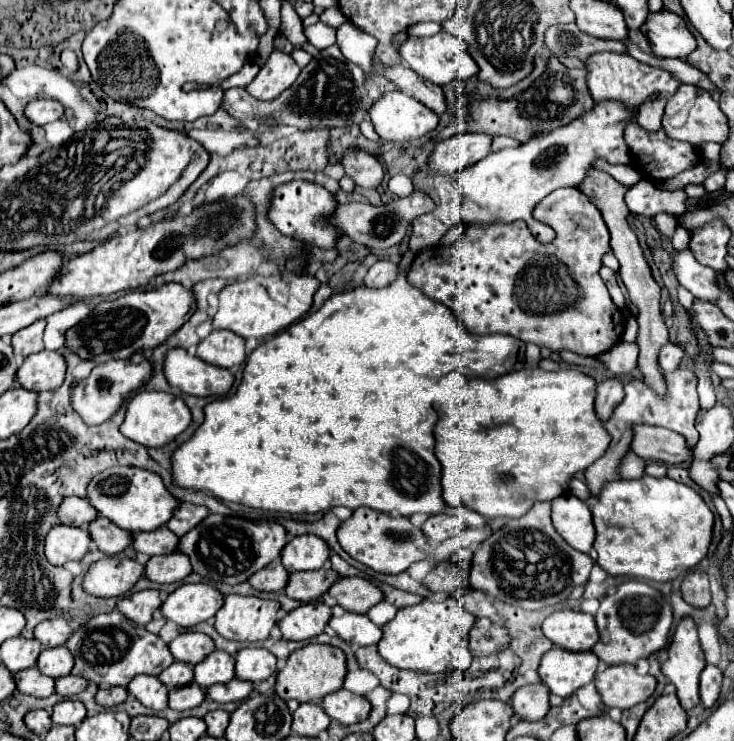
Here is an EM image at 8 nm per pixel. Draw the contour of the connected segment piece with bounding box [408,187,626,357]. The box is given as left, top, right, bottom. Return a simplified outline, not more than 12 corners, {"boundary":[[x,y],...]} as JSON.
{"boundary":[[577,187],[524,221],[470,227],[408,273],[470,333],[586,357],[626,319]]}

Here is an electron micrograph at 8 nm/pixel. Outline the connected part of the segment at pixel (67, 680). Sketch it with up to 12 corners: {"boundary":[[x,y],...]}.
{"boundary":[[80,675],[56,679],[56,693],[62,697],[78,695],[88,687]]}

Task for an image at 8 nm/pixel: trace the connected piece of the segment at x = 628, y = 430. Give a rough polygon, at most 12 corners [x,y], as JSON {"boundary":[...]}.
{"boundary":[[662,371],[666,397],[626,383],[606,421],[608,451],[586,469],[594,497],[620,479],[634,425],[660,425],[698,443],[696,375]]}

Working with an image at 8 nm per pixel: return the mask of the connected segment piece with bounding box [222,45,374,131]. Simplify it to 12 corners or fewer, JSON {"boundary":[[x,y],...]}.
{"boundary":[[338,45],[278,99],[224,93],[238,121],[300,131],[360,125],[372,99]]}

